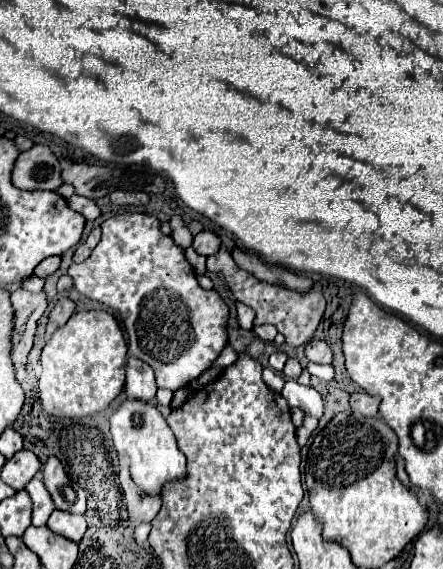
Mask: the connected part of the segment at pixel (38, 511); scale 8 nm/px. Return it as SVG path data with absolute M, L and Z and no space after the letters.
M37 473L27 485L25 485L27 493L31 495L33 499L33 525L39 527L39 525L45 525L49 515L53 513L55 505L53 505L53 499L49 497L43 481L41 481L41 475Z

